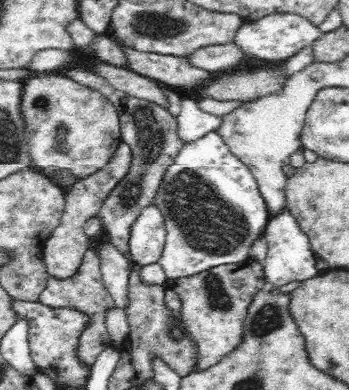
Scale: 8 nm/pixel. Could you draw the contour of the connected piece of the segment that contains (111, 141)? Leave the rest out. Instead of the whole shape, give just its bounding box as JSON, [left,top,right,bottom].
[20,73,122,179]

